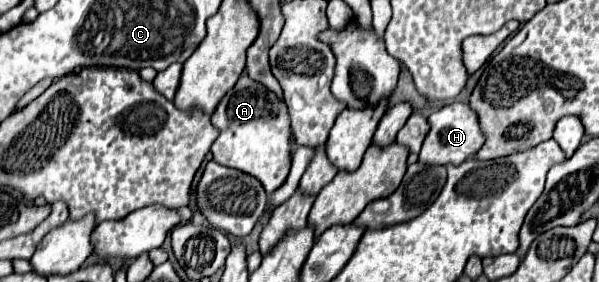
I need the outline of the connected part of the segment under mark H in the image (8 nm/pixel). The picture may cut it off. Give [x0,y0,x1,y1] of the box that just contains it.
[420,103,484,165]

